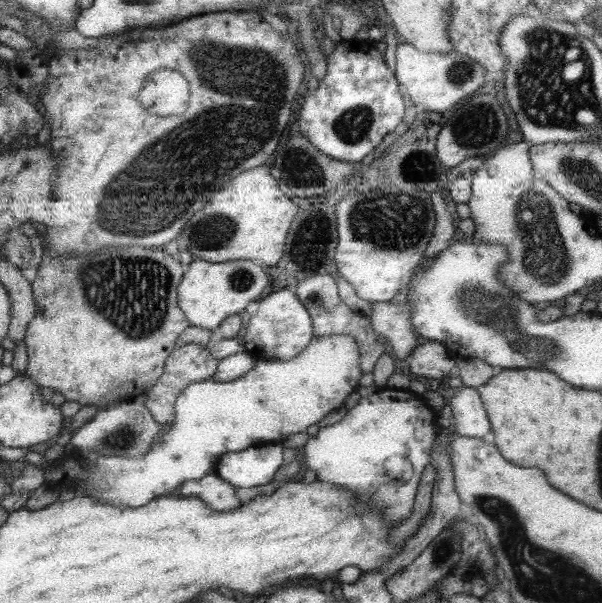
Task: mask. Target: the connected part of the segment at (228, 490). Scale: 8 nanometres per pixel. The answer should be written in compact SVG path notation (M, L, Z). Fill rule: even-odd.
M213 472L205 475L205 478L201 478L201 480L188 480L180 486L179 494L181 496L195 496L199 500L205 500L205 504L217 512L233 510L239 506L239 500L233 496L232 484Z

